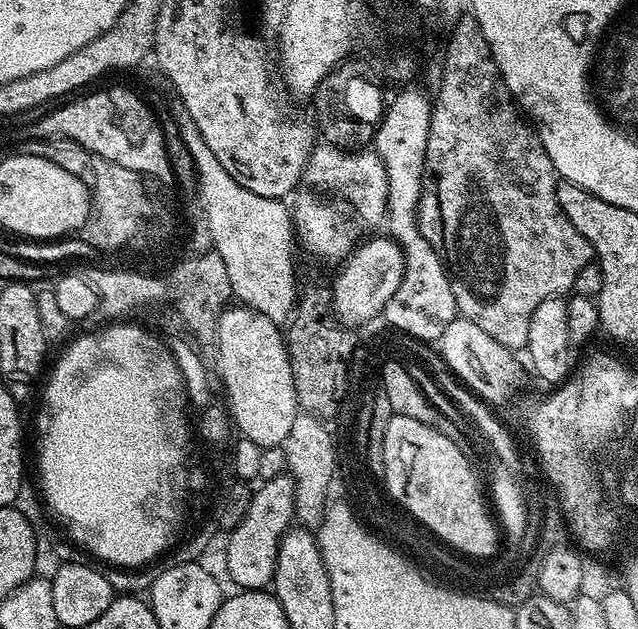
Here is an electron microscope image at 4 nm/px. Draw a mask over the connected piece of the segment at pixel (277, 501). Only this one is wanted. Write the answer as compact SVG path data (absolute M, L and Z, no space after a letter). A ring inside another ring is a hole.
M288 473L262 481L258 486L252 491L250 507L242 522L228 531L229 543L225 546L225 570L237 585L234 587L241 590L265 590L272 583L281 537L290 529L297 509L295 484Z

